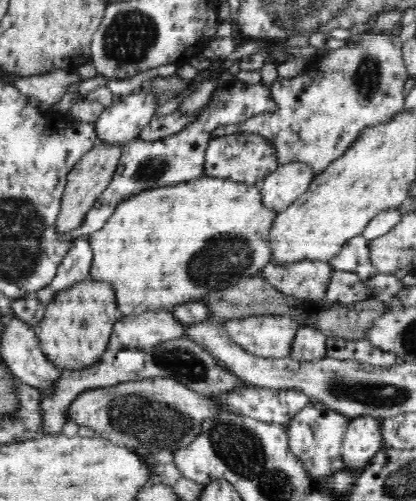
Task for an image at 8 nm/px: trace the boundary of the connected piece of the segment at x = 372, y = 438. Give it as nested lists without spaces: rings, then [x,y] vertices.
[[[359,415],[349,422],[341,448],[347,470],[362,470],[383,447],[381,419],[377,415]]]

